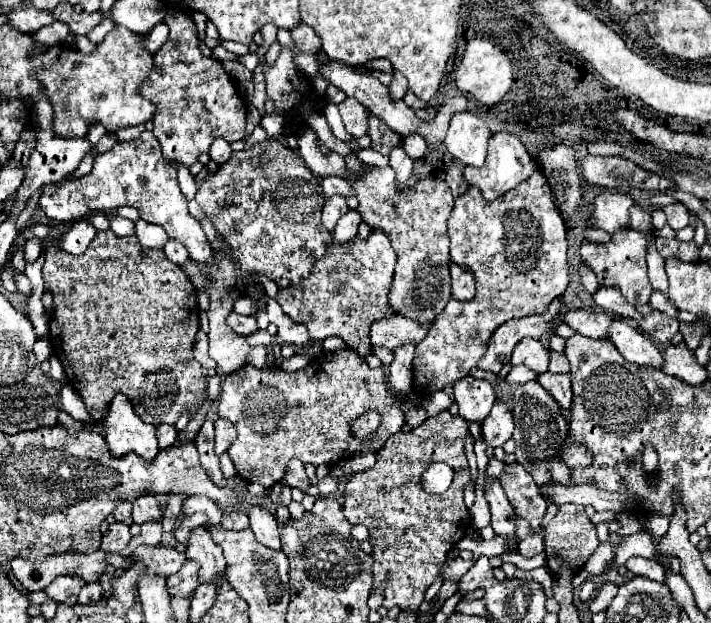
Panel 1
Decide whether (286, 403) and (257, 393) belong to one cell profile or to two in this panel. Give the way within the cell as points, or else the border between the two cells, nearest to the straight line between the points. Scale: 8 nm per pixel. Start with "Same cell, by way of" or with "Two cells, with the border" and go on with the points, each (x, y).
Same cell, by way of (272, 399)

